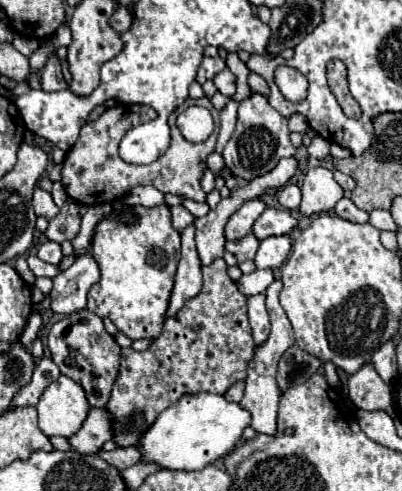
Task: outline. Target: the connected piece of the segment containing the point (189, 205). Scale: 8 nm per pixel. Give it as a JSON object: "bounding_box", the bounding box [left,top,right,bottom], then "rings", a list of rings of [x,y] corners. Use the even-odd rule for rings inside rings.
{"bounding_box":[180,196,210,218],"rings":[[[180,196],[180,198],[182,198],[182,206],[184,206],[192,216],[196,216],[196,218],[206,216],[206,214],[210,212],[208,204],[198,204],[198,202],[194,202],[194,200],[190,200],[190,198],[184,198],[184,196]]]}

